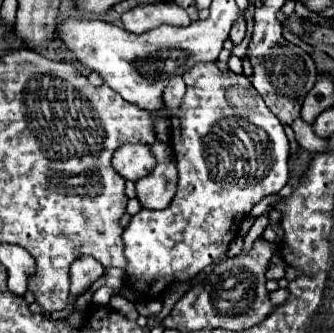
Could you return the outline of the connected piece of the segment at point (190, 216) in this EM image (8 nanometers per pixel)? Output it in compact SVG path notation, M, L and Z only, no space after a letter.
M198 62L182 78L186 82L186 94L178 114L170 118L170 144L178 166L178 192L164 210L140 210L132 216L130 226L124 228L122 234L124 256L128 262L126 282L134 292L146 296L146 300L160 298L170 284L188 282L222 258L230 242L238 236L240 220L250 214L252 206L264 196L280 192L288 182L290 144L282 122L270 112L246 76L222 72L216 62Z

